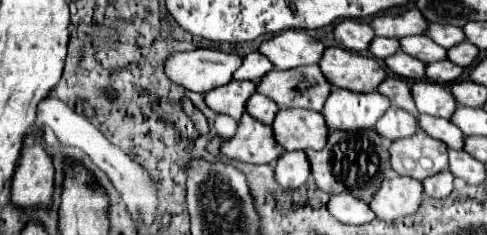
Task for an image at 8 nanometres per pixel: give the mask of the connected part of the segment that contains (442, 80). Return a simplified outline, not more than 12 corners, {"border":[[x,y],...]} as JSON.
{"border":[[451,60],[427,64],[427,78],[439,84],[459,80],[463,68]]}

